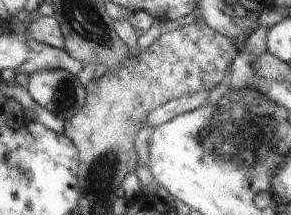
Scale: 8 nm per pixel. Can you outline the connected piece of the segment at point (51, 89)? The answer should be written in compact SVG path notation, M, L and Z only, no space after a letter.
M66 69L38 71L30 77L28 90L37 103L65 122L82 112L88 96L79 76Z

